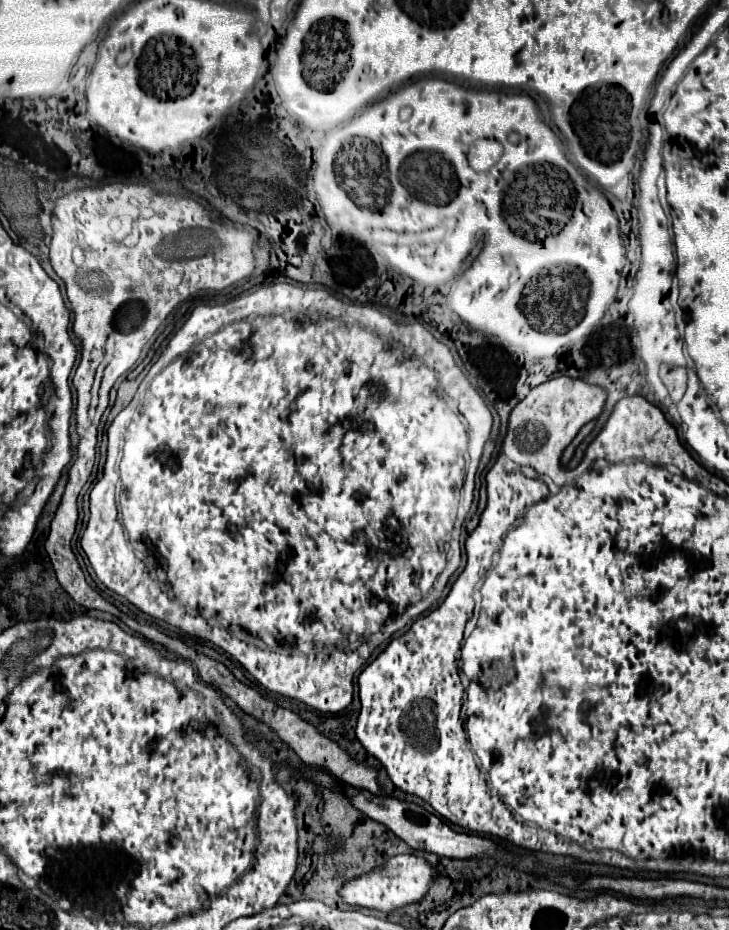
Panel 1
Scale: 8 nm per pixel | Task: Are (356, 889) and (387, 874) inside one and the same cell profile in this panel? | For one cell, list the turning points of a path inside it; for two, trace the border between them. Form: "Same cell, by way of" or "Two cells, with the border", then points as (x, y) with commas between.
Same cell, by way of (376, 877)

